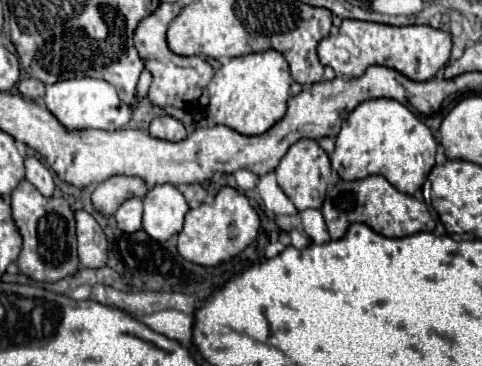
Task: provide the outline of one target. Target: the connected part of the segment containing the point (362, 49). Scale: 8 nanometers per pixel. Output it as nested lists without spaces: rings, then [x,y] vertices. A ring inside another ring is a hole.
[[[343,20],[339,34],[327,36],[317,46],[317,54],[323,66],[331,66],[339,76],[357,78],[369,66],[379,64],[401,72],[411,80],[431,80],[439,68],[449,62],[451,56],[451,36],[443,30],[431,26],[389,26],[363,20]],[[341,40],[347,40],[345,44]]]

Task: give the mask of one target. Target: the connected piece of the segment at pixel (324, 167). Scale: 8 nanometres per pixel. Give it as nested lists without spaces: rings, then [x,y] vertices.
[[[301,138],[299,142],[295,142],[287,154],[281,158],[279,166],[275,168],[275,176],[277,176],[277,182],[281,186],[281,190],[285,192],[285,196],[293,202],[293,206],[303,212],[307,208],[321,208],[323,200],[325,200],[325,194],[327,194],[327,188],[333,180],[333,170],[331,170],[331,162],[329,162],[329,156],[325,154],[325,150],[317,144],[317,140],[311,140],[311,138]]]

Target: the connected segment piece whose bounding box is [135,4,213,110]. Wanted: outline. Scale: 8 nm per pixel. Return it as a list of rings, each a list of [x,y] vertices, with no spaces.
[[[161,4],[157,8],[157,12],[147,16],[145,20],[141,20],[139,28],[135,30],[135,46],[139,50],[139,56],[145,62],[145,68],[153,74],[153,82],[151,82],[151,88],[149,88],[151,102],[157,104],[159,108],[173,106],[173,108],[189,110],[195,104],[201,104],[199,100],[205,96],[207,84],[213,78],[213,68],[211,68],[209,62],[205,62],[199,56],[179,56],[179,54],[169,50],[165,34],[167,34],[169,22],[179,12],[181,12],[179,4]]]

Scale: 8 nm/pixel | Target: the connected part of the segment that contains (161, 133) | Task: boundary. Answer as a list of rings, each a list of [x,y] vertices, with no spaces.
[[[159,116],[151,122],[149,126],[149,134],[153,138],[159,138],[159,140],[169,140],[169,142],[179,142],[187,136],[187,130],[183,126],[183,122],[175,120],[173,116]]]

